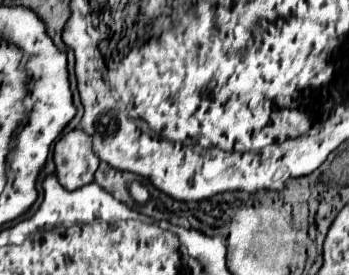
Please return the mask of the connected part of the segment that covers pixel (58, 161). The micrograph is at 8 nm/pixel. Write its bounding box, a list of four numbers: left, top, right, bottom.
[53,129,99,191]

